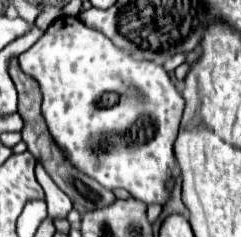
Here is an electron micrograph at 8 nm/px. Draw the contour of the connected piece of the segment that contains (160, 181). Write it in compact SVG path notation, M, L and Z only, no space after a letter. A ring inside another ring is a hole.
M60 16L60 18L50 26L50 30L46 30L44 36L42 36L30 50L26 50L24 54L18 56L18 60L20 60L22 70L24 70L26 74L30 74L32 78L38 80L38 84L40 84L40 88L42 88L42 94L44 94L42 114L44 114L44 118L46 118L48 130L50 130L52 138L56 140L56 144L66 152L68 160L70 160L78 170L86 172L90 178L94 178L96 182L100 182L100 184L102 184L104 188L108 188L108 190L112 190L112 188L124 188L124 190L128 190L134 198L142 200L144 204L166 204L166 200L168 200L168 186L166 186L166 182L172 178L172 168L174 168L174 164L176 164L173 144L174 140L176 140L176 134L178 134L178 124L180 124L180 118L182 118L182 110L184 110L184 98L182 98L182 94L176 90L176 86L172 84L168 72L166 72L162 66L158 66L158 64L154 64L154 62L148 62L148 60L138 62L138 60L130 58L130 56L124 54L120 48L116 48L102 32L98 32L98 30L94 30L94 28L88 28L88 26L82 24L78 18L72 18L72 16ZM106 94L116 94L116 96L118 96L118 102L116 102L116 104L104 104L104 96L106 96ZM134 124L136 124L136 140L128 140L126 136L130 134L130 130L132 130Z

